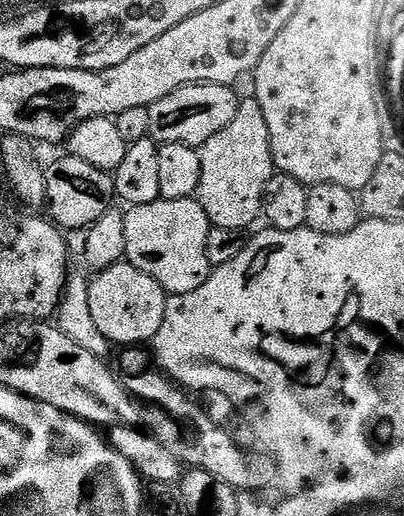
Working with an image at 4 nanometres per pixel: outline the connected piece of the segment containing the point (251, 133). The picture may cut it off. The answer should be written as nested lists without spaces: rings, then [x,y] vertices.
[[[255,98],[240,100],[238,110],[234,114],[234,122],[210,142],[206,142],[200,149],[202,158],[202,178],[196,191],[195,199],[199,200],[202,210],[206,210],[209,225],[214,228],[229,228],[230,230],[248,230],[248,227],[262,216],[262,190],[266,190],[266,182],[274,174],[272,151],[270,150],[270,130],[266,130],[266,117],[262,115],[262,106],[258,106]]]

